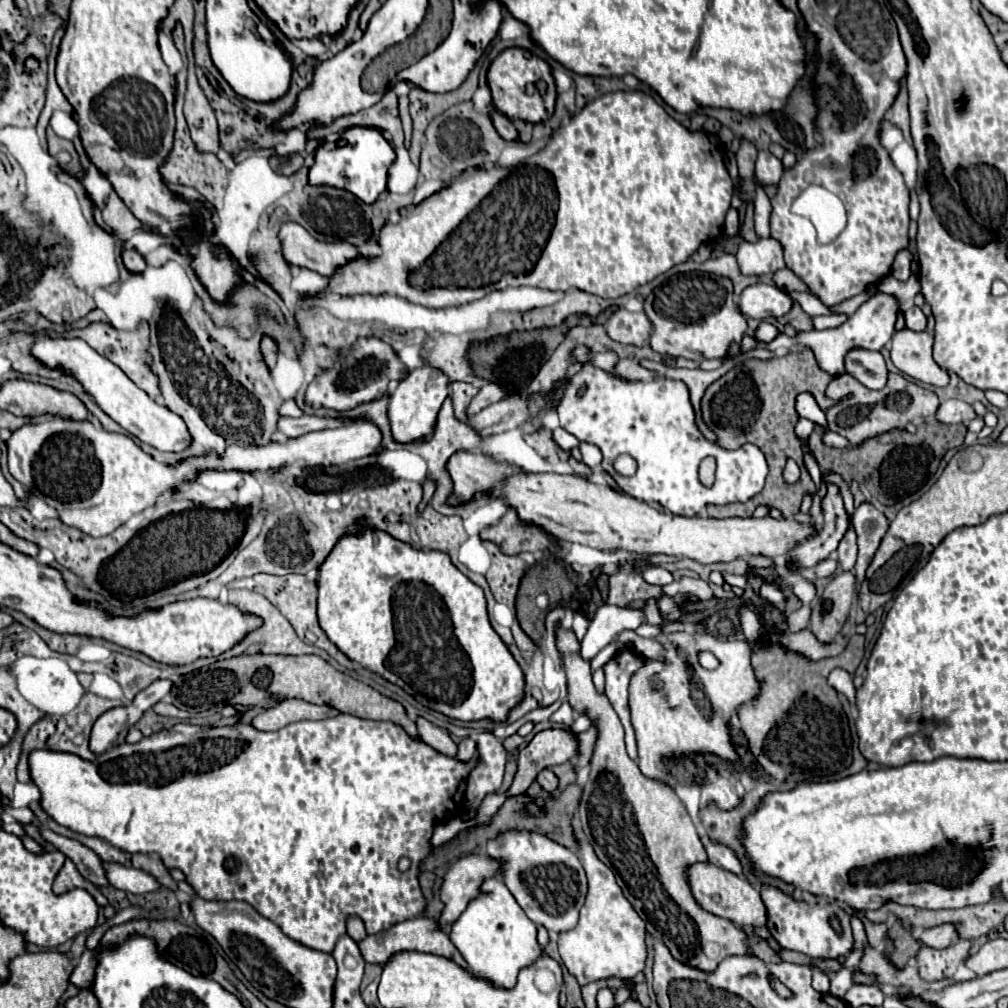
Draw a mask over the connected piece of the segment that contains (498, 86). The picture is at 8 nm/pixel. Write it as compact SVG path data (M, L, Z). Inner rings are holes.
M508 48L498 58L492 62L488 70L488 86L492 90L492 100L494 106L508 118L520 118L526 122L544 122L552 116L554 112L554 102L556 102L556 88L554 88L554 78L552 70L544 60L538 58L526 58L526 52L522 48ZM538 80L544 80L548 84L548 94L526 94L526 84L536 84Z

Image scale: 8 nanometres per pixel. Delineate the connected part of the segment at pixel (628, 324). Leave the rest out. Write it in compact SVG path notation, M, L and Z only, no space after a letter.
M626 308L612 312L606 322L606 334L620 344L642 346L644 342L648 342L650 330L652 324L644 312L628 312Z

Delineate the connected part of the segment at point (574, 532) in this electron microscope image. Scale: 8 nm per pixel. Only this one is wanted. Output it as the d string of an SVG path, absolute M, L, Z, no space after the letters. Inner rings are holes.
M460 450L446 462L446 470L452 478L454 498L448 504L466 504L474 494L484 492L500 498L506 506L514 508L520 522L542 528L546 534L586 544L598 550L630 550L638 554L672 554L694 558L702 564L730 562L744 554L784 556L794 544L816 530L810 524L798 524L794 520L766 518L706 518L706 516L674 516L672 512L658 510L628 494L618 494L606 484L598 486L582 476L572 474L528 474L516 466L494 460L488 454L476 454Z

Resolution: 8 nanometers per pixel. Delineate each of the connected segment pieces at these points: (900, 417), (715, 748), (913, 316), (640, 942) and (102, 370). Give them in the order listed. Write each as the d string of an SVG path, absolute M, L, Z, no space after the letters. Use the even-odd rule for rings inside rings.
M842 374L842 376L834 378L830 382L830 386L826 388L826 396L828 398L834 398L834 400L842 398L848 392L852 392L854 398L850 398L848 402L842 402L840 406L828 410L826 412L826 418L828 418L830 430L846 436L852 442L852 446L858 446L866 438L878 436L878 434L888 432L892 428L906 428L904 410L910 406L912 398L922 398L922 404L938 404L938 396L932 390L920 388L920 386L916 386L914 382L906 380L900 374L888 374L888 382L886 382L886 386L882 390L868 390L866 386L862 386L850 374Z
M706 620L696 624L694 632L676 632L668 636L668 642L662 644L666 652L666 662L658 662L646 658L644 664L632 674L630 678L630 692L632 692L632 726L638 740L638 762L646 776L666 780L666 768L660 756L670 754L696 754L696 752L712 752L724 760L736 760L736 750L730 742L730 732L726 722L734 714L734 710L742 704L752 700L758 694L758 680L750 666L750 646L746 640L720 640L706 630ZM698 652L712 652L718 658L718 668L706 670L698 662ZM654 678L662 682L662 688L654 686Z
M918 306L906 310L904 316L906 316L906 328L910 328L914 332L926 330L926 316L924 316L924 312Z
M574 826L574 838L578 848L578 858L586 870L588 894L580 910L578 924L572 930L558 934L558 952L562 956L562 964L578 980L580 986L586 986L588 982L608 976L616 976L622 980L634 978L638 972L644 970L644 962L646 962L644 922L624 898L612 870L604 866L596 858L592 846L586 840L582 840L578 826Z
M36 334L30 346L34 358L38 358L44 366L62 370L70 378L82 384L82 388L96 400L96 404L116 420L126 432L136 436L138 440L162 450L162 452L182 452L190 442L188 428L184 420L170 412L166 406L156 404L144 390L140 390L116 364L94 352L82 338L54 338L50 334Z

